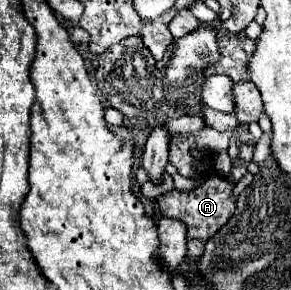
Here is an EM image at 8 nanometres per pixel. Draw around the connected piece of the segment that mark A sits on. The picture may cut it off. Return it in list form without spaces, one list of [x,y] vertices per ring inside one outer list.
[[[194,145],[192,149],[192,157],[196,159],[196,165],[198,165],[198,173],[192,177],[198,181],[198,187],[192,189],[192,191],[180,191],[180,189],[172,189],[170,193],[164,193],[160,195],[160,209],[162,209],[162,215],[164,217],[170,217],[170,219],[178,219],[186,225],[188,229],[188,239],[210,239],[232,215],[236,203],[234,203],[234,197],[232,197],[232,191],[234,191],[234,185],[232,181],[228,181],[224,175],[220,175],[216,169],[214,169],[214,155],[204,155],[204,149]]]

